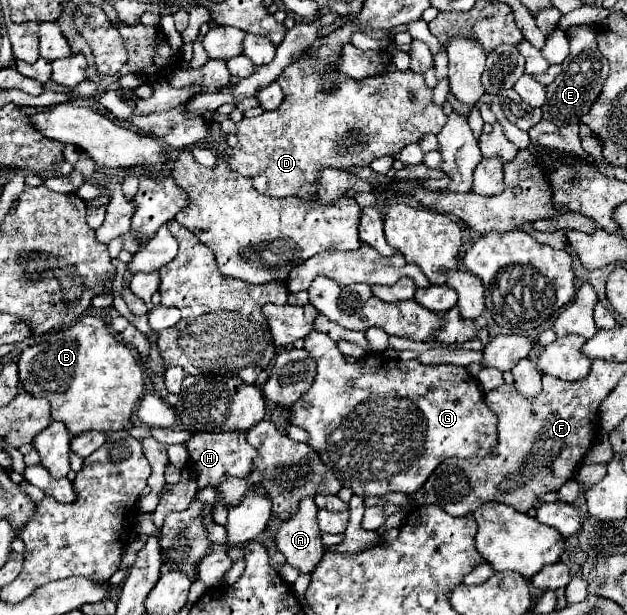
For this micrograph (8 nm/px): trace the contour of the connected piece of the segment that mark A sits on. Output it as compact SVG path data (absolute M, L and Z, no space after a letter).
M313 497L301 499L297 511L289 519L279 521L279 519L271 517L265 531L275 539L277 547L285 555L287 563L297 567L301 573L311 573L325 553L325 547L321 543L321 529L319 529L319 521L317 521L317 505L315 505Z

